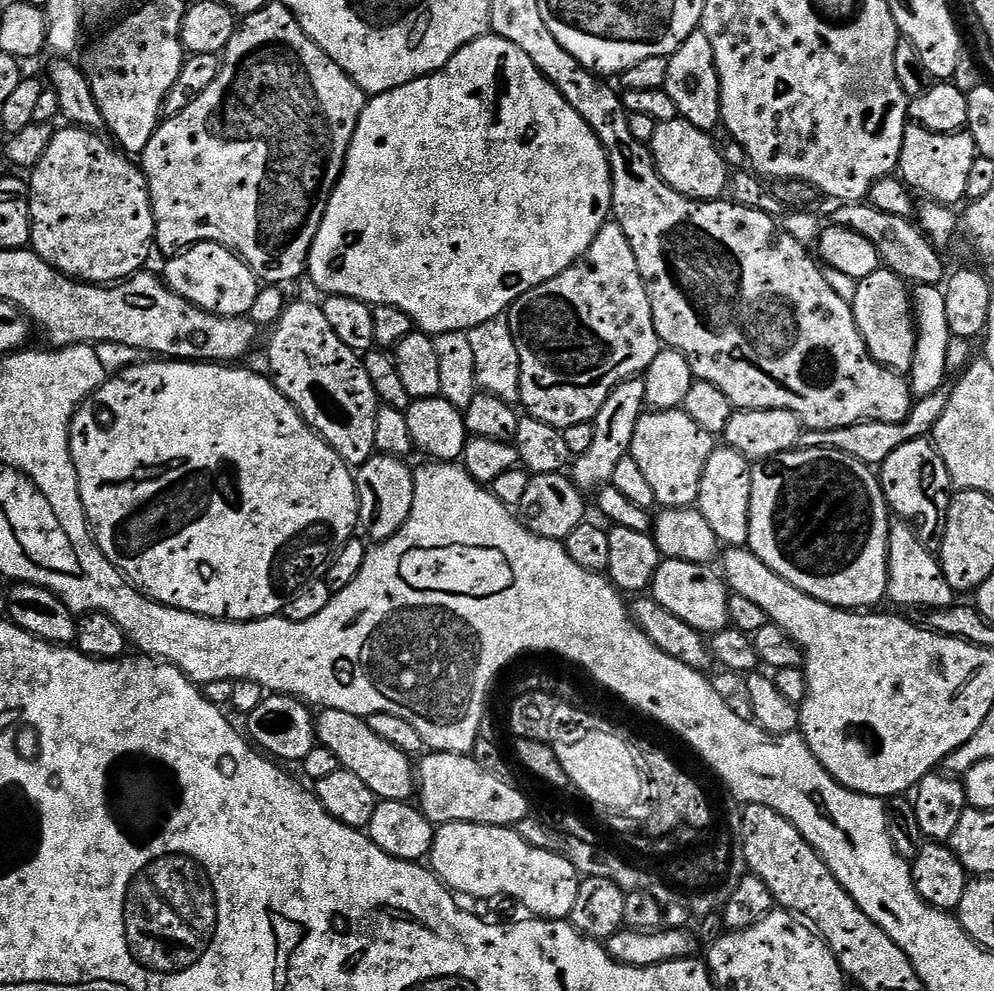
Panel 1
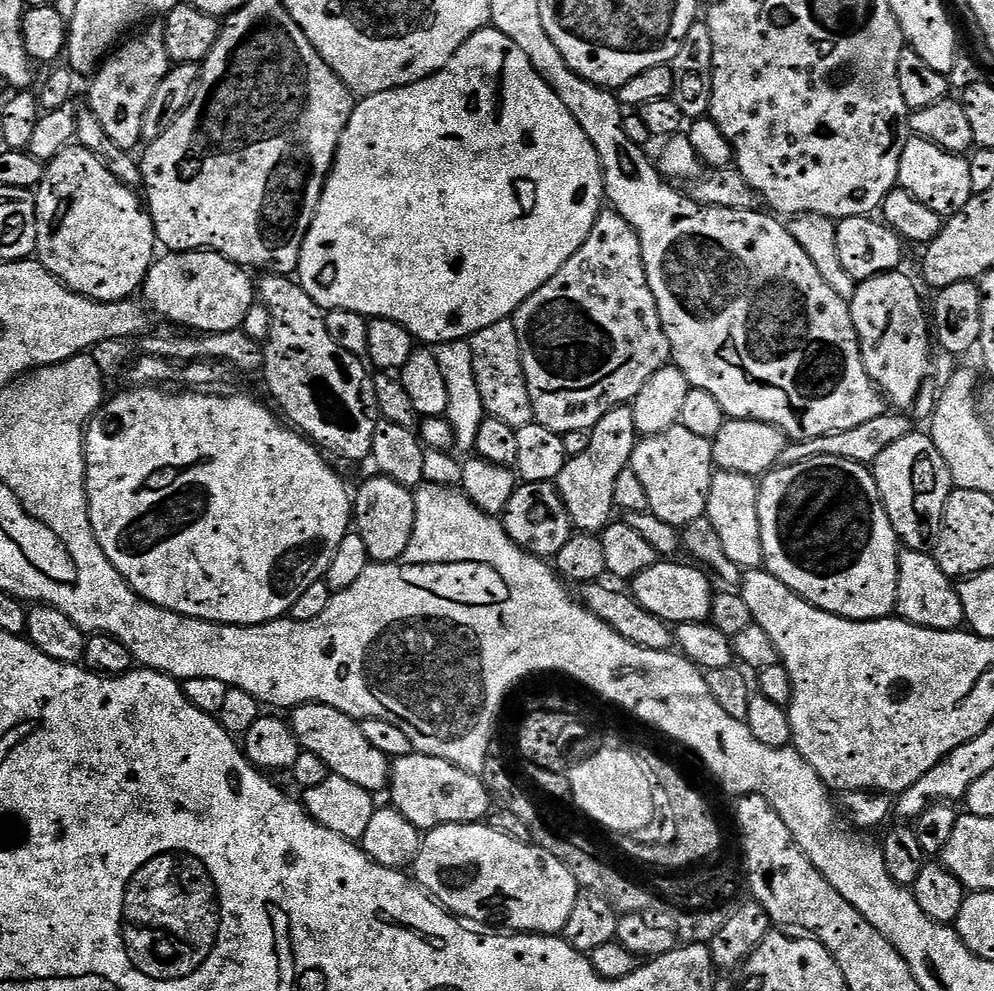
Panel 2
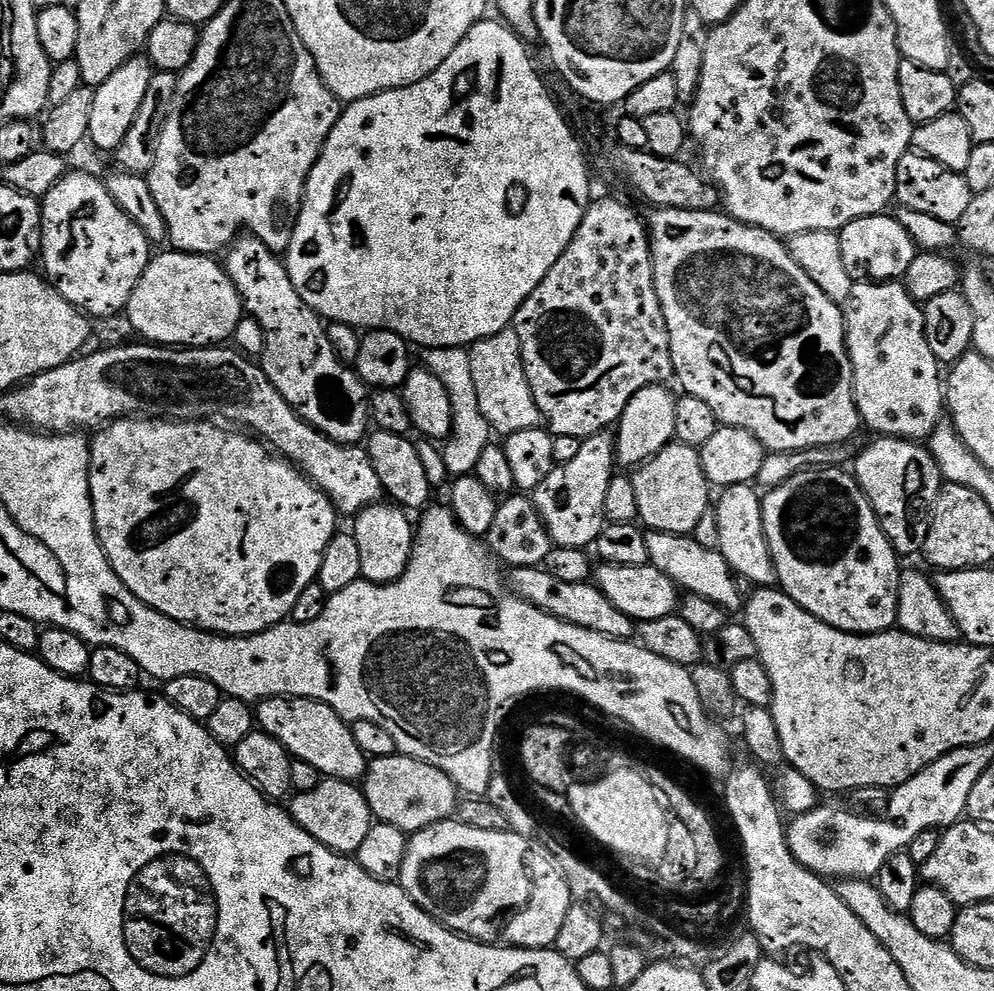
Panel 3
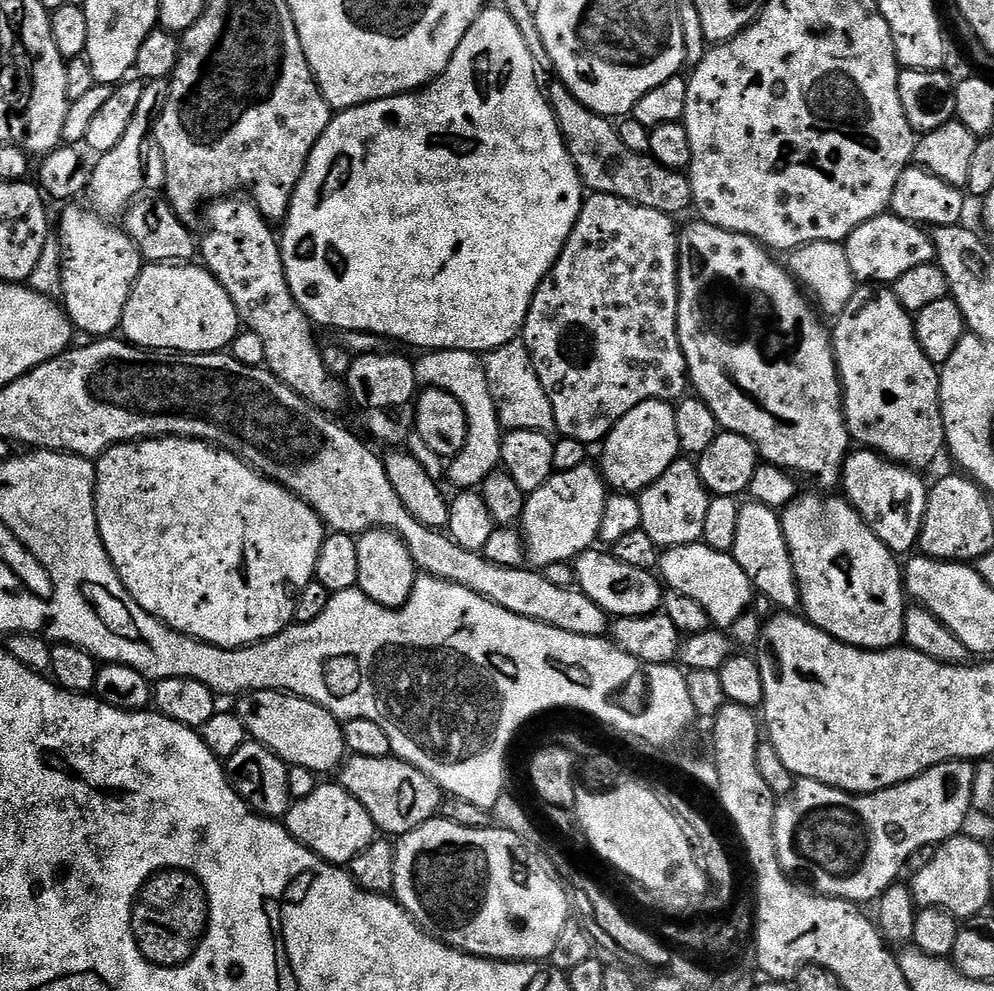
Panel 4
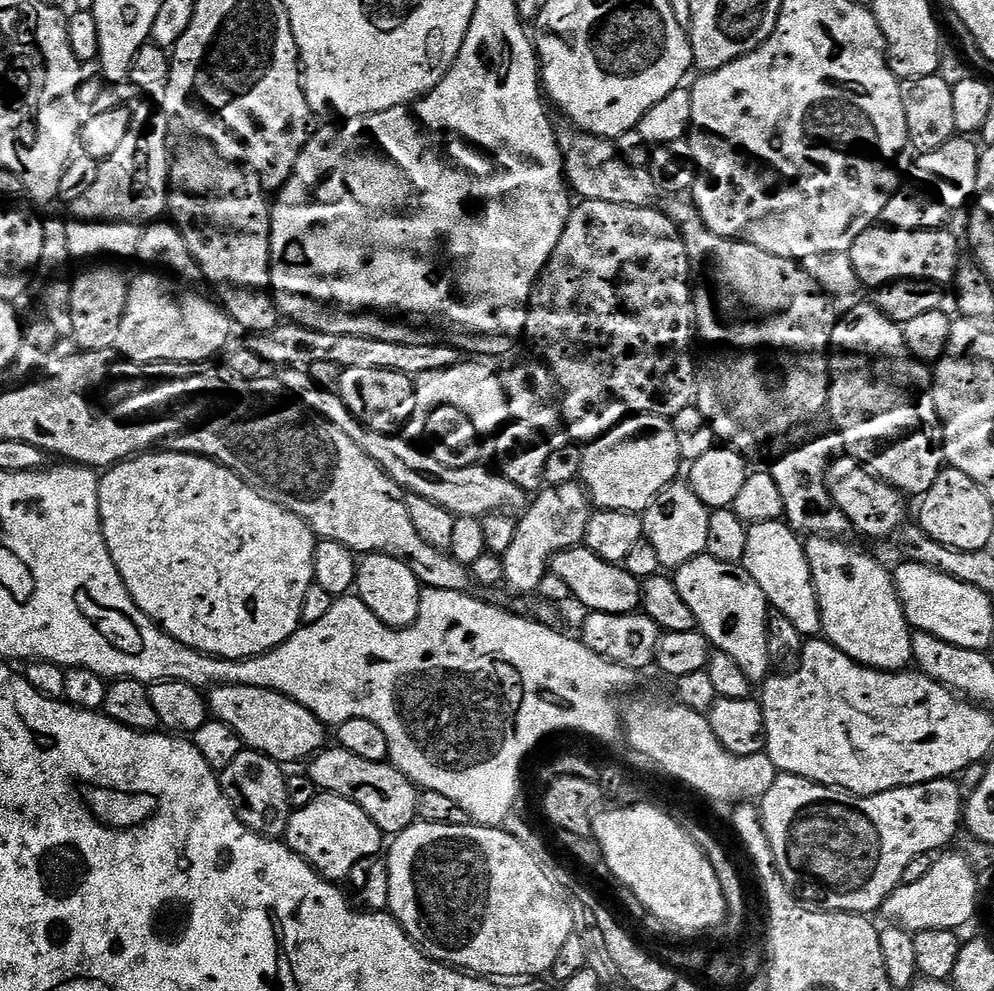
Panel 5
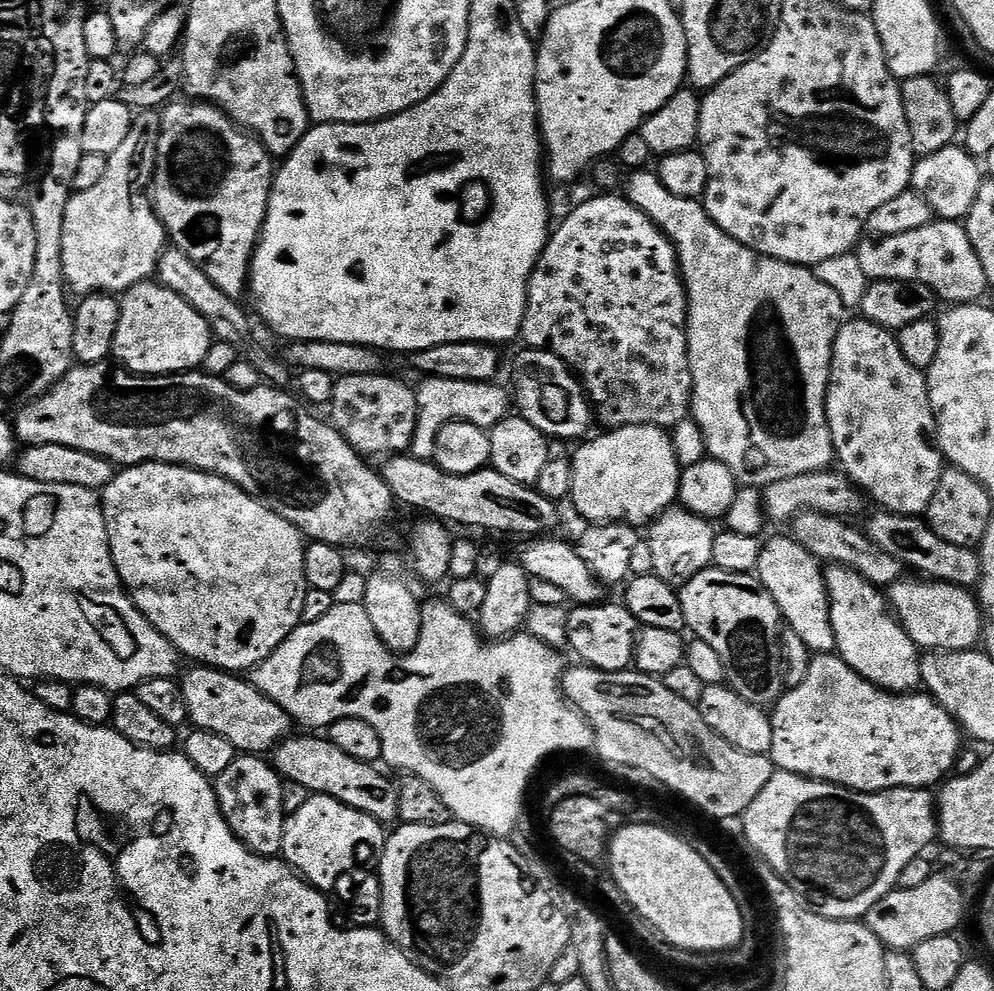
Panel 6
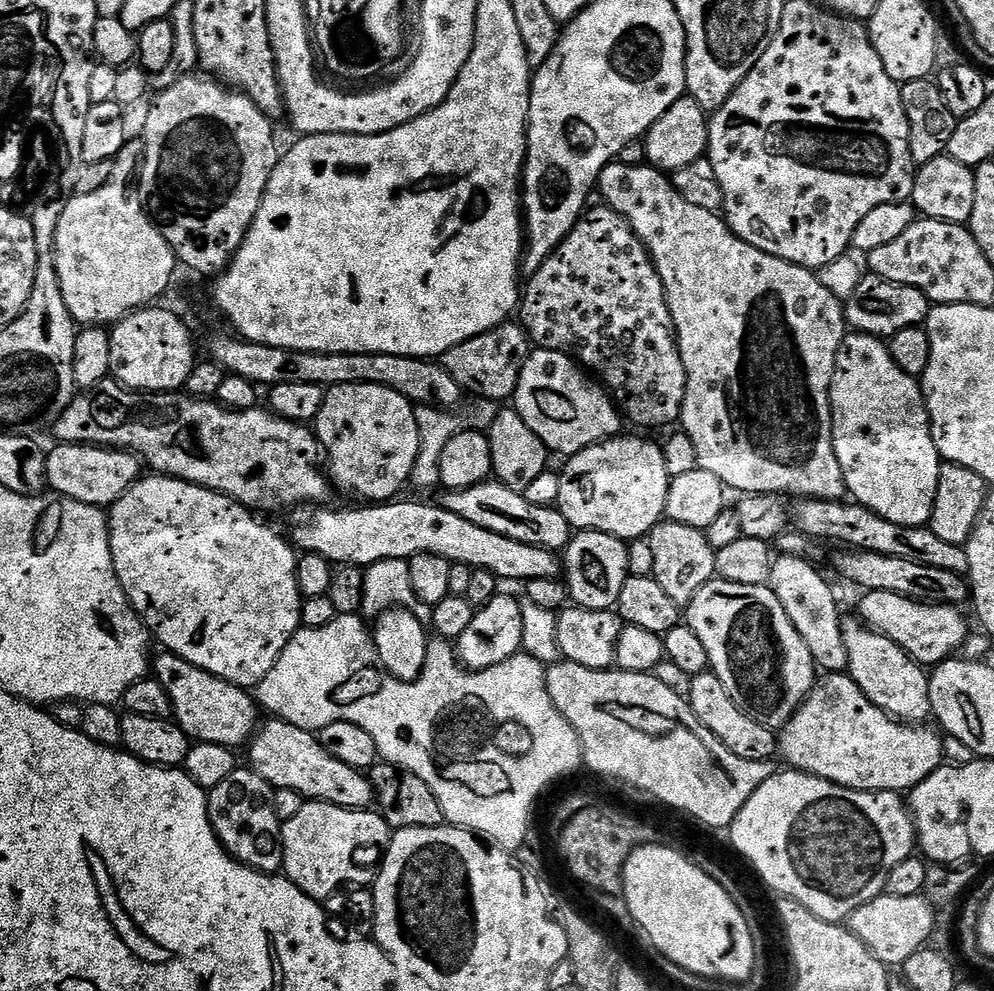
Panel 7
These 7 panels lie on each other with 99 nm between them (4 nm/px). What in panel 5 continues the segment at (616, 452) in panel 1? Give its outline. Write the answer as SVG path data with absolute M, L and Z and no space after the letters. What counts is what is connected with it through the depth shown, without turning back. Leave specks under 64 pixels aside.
M579 483L557 488L545 487L517 519L514 543L502 557L504 584L516 592L535 593L540 587L542 578L550 570L552 559L562 550L583 545L586 526L593 511L594 505Z

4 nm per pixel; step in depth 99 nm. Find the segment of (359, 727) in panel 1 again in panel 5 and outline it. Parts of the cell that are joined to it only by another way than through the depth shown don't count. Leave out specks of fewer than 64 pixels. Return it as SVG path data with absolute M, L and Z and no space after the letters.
M218 684L207 693L208 711L242 738L245 749L261 752L281 766L307 761L325 747L326 726L306 706L269 688Z

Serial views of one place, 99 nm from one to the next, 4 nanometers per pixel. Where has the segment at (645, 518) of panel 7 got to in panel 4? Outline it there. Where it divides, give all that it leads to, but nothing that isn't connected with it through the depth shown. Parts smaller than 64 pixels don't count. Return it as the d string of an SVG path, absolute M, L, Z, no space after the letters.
M647 400L630 414L623 416L604 437L604 453L598 459L598 467L609 489L629 494L639 494L650 487L681 455L678 429L674 423L675 407L667 400Z

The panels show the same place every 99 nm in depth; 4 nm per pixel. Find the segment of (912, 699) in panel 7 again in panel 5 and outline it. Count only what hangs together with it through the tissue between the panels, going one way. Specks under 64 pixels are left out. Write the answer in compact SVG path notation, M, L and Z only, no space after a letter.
M809 536L804 545L814 590L818 594L823 639L867 668L883 672L905 671L913 663L913 629L900 605L892 573L870 553L848 542L844 538Z

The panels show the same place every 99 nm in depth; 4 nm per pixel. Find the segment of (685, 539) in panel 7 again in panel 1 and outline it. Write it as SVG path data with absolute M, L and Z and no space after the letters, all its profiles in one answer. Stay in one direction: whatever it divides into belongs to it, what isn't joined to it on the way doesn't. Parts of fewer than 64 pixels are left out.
M683 407L671 408L670 410L645 411L644 415L638 418L638 426L634 426L634 438L632 439L632 450L630 455L634 462L638 462L642 474L654 490L654 498L661 509L665 508L690 508L700 499L702 490L702 470L706 470L706 458L717 448L717 441L690 414L684 412Z

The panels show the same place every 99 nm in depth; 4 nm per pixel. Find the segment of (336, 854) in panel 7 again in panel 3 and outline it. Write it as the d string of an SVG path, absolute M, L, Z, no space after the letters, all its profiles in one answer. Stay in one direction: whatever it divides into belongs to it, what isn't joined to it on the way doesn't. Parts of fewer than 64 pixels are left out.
M321 779L320 784L314 786L314 790L295 793L291 800L290 811L298 826L302 826L306 834L318 838L322 846L335 852L355 854L358 846L362 846L362 841L366 839L366 834L370 834L374 823L363 791L350 780Z

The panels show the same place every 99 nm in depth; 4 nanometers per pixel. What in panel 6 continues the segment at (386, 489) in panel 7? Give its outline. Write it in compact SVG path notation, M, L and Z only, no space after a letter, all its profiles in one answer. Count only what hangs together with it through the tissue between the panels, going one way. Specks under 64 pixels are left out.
M388 375L341 376L334 386L331 419L348 445L364 458L394 457L407 453L412 446L416 429L416 393Z

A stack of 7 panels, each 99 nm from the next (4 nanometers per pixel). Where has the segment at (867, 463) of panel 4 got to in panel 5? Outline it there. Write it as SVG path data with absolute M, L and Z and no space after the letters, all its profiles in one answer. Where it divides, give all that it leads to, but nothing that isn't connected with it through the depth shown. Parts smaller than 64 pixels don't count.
M847 454L837 455L828 465L828 493L838 510L846 514L853 529L872 540L895 537L896 532L909 519L908 508L904 505L905 493L899 492L885 480L879 480L873 472L869 472L864 465Z

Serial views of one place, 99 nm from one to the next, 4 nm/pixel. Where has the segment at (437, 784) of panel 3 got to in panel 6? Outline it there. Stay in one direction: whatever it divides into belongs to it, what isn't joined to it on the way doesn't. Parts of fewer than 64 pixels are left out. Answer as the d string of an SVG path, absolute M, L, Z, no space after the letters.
M304 735L308 736L289 736L287 740L276 745L271 753L271 763L284 780L299 782L306 786L310 794L329 796L362 814L370 814L385 826L391 825L391 820L400 820L397 785L394 780L392 784L390 777L383 776L376 764L363 764L358 762L358 758L350 758L350 754L338 750L338 746L331 744L327 738L320 737L319 740L316 737L319 735Z

